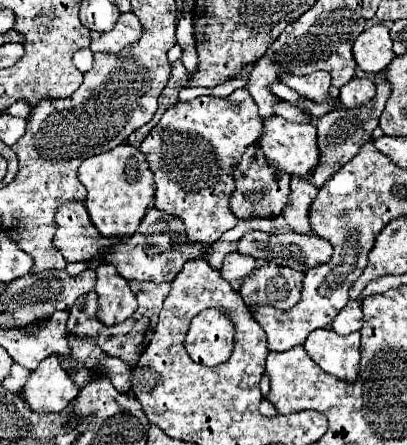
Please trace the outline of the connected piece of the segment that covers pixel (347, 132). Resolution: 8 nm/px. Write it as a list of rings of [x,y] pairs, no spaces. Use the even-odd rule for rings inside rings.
[[[384,78],[376,84],[376,96],[360,108],[334,108],[328,114],[324,114],[322,118],[318,118],[316,122],[316,130],[318,130],[318,148],[320,148],[320,164],[314,172],[310,172],[306,178],[314,184],[314,186],[322,186],[334,172],[338,172],[346,162],[350,162],[356,154],[358,148],[364,146],[366,142],[370,142],[368,138],[372,136],[374,128],[378,126],[378,118],[384,110],[384,104],[390,98],[390,82],[386,82]]]

